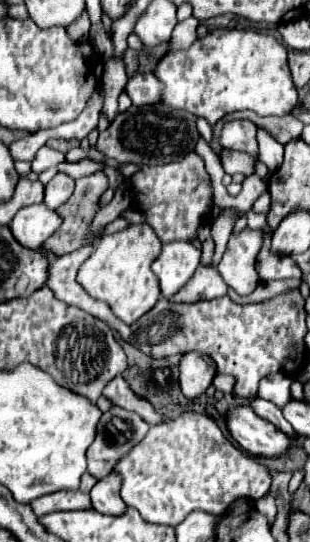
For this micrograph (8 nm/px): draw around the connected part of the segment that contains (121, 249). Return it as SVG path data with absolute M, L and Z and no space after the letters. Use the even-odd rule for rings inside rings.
M132 223L124 231L100 237L94 253L82 263L78 271L78 283L94 299L106 301L112 307L114 315L130 325L138 321L144 313L148 313L152 305L160 299L158 277L154 277L150 269L152 261L160 255L160 251L162 241L156 231L146 223Z

